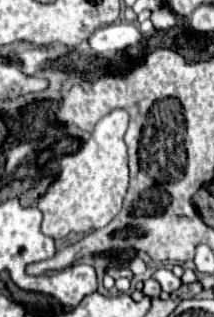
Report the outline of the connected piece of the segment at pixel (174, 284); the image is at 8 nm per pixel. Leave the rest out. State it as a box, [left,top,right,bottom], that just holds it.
[154,269,182,293]

